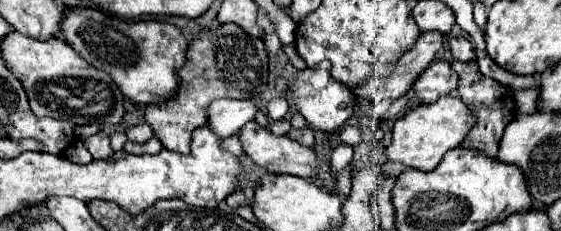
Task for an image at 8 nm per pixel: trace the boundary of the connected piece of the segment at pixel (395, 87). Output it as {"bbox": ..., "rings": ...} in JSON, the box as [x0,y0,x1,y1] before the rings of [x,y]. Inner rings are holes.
{"bbox":[354,30,444,104],"rings":[[[438,30],[420,34],[416,44],[398,60],[392,76],[386,82],[370,80],[364,86],[354,88],[356,96],[368,98],[374,104],[378,104],[386,98],[392,98],[392,100],[400,98],[402,94],[406,94],[412,88],[412,82],[420,76],[420,72],[426,70],[434,62],[436,54],[442,48],[444,48],[444,36]]]}

